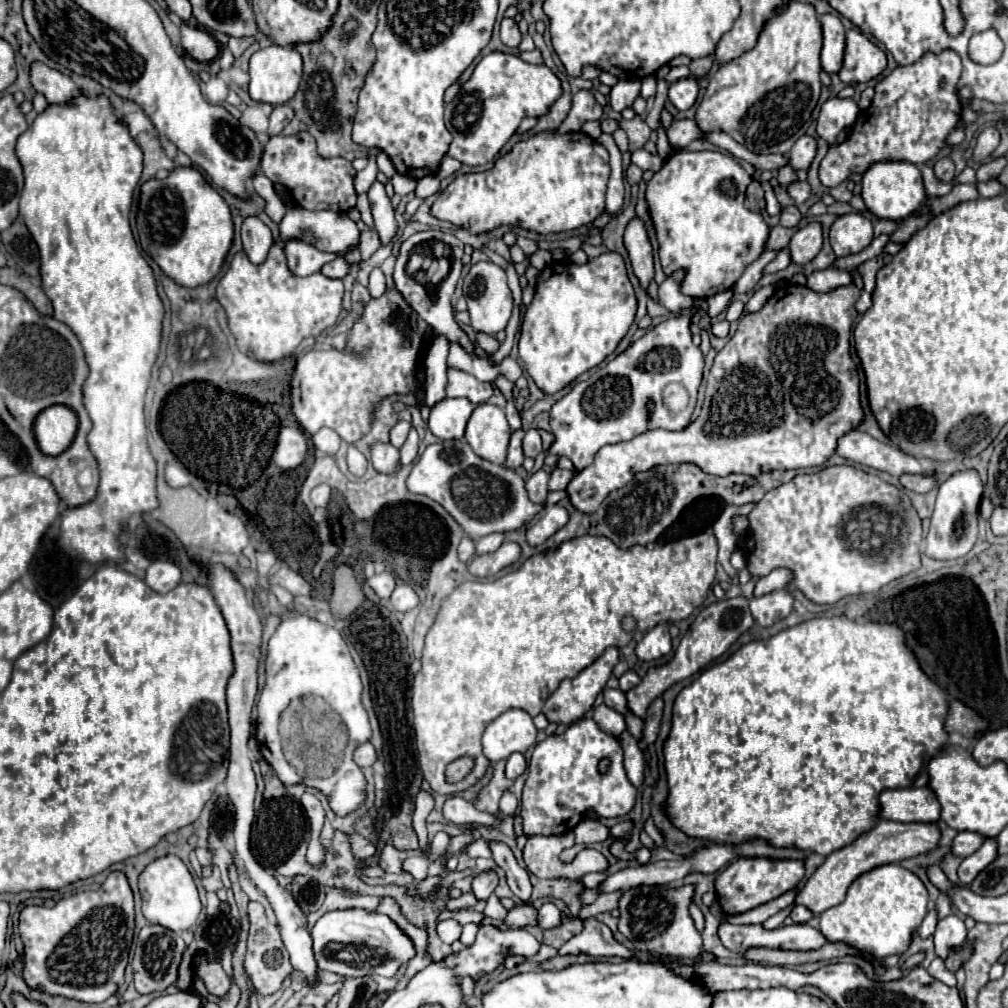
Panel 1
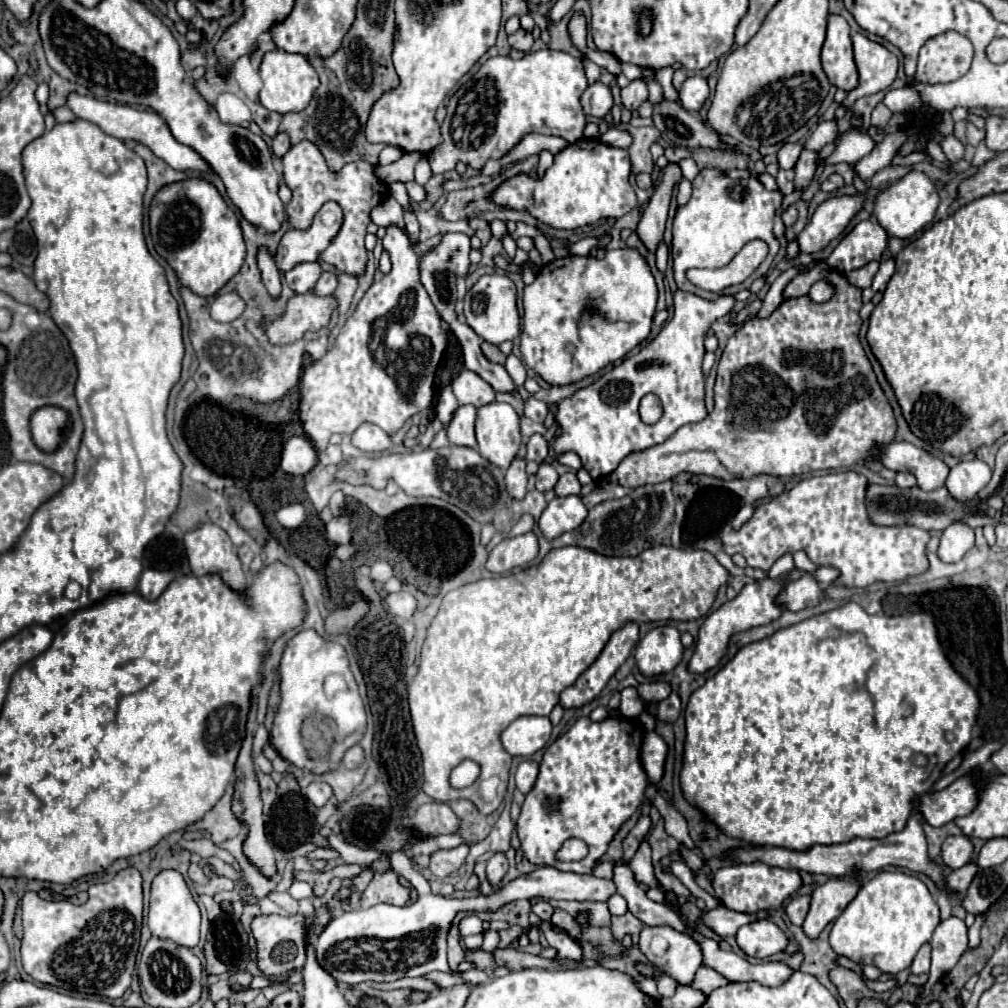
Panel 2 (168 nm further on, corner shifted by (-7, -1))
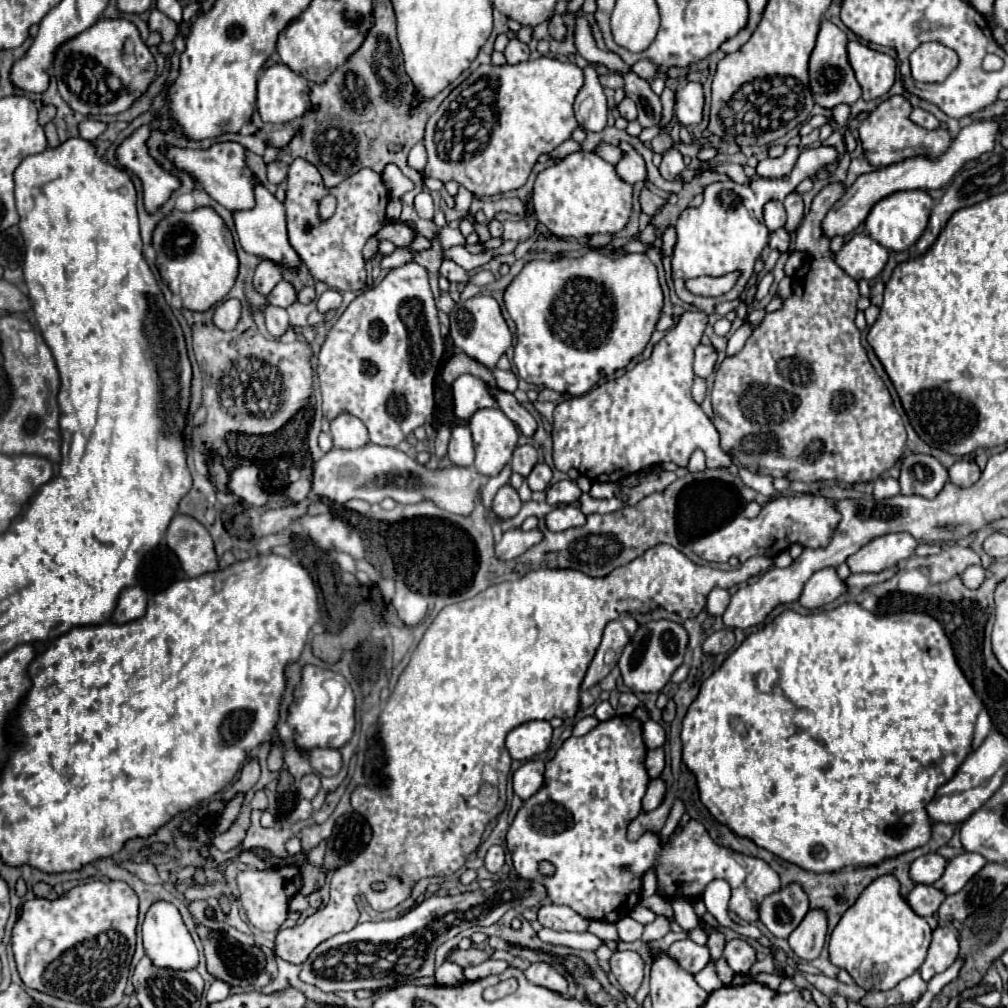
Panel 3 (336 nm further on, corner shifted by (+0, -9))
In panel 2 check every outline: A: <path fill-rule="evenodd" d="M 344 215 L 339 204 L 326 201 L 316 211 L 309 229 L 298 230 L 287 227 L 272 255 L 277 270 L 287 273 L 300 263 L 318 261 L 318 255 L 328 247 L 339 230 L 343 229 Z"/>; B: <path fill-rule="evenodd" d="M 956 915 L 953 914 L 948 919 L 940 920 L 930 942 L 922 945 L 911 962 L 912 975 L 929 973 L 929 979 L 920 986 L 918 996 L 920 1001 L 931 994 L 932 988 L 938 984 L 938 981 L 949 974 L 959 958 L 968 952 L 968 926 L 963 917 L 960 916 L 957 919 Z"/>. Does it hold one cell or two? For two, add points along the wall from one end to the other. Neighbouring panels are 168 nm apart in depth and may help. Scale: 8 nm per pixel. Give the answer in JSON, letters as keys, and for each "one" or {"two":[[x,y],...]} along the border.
{"A":"one","B":{"two":[[930,942],[929,957],[928,971]]}}

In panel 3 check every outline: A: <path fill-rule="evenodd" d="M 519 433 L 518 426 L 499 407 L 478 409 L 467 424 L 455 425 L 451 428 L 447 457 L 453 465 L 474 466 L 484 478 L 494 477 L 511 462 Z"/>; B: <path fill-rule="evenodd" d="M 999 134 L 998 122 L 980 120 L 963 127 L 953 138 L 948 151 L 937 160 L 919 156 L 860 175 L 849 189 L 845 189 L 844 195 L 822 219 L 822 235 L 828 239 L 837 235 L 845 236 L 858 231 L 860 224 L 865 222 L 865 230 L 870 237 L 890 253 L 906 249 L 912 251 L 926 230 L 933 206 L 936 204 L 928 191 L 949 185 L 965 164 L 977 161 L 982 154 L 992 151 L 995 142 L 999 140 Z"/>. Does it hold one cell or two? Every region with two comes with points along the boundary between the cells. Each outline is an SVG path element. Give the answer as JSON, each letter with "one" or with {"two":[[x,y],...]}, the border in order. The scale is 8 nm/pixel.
{"A":{"two":[[468,423],[474,448],[473,465]]},"B":{"two":[[927,192],[921,188],[913,188],[888,194],[870,209],[865,221]]}}

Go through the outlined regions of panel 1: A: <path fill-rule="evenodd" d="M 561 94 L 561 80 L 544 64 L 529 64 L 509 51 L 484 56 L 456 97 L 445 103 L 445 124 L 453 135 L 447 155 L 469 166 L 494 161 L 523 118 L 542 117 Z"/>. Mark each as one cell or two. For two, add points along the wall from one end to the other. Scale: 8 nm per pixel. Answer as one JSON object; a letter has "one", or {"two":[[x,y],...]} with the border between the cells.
{"A":"one"}

